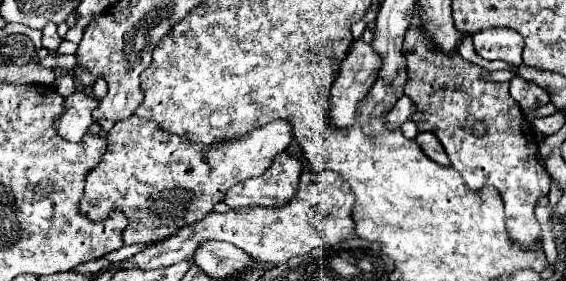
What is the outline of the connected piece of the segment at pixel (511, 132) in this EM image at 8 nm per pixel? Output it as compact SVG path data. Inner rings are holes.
M418 27L408 29L402 53L408 69L404 95L416 103L412 121L420 131L430 131L440 139L452 167L464 177L470 189L492 185L500 191L506 207L508 235L522 247L534 247L540 235L534 209L538 199L548 195L550 179L544 167L536 161L538 141L534 129L510 97L509 82L484 80L484 69L468 63L460 55L442 55L428 49ZM476 121L484 121L488 125L486 135L480 139L472 135L472 125Z

